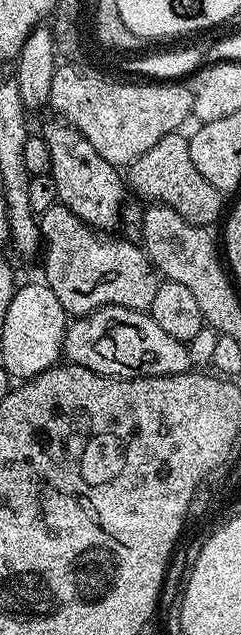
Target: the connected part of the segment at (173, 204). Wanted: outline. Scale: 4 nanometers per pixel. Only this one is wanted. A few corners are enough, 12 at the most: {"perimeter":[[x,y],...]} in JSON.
{"perimeter":[[188,136],[162,137],[126,184],[186,222],[212,226],[225,211],[194,166]]}

